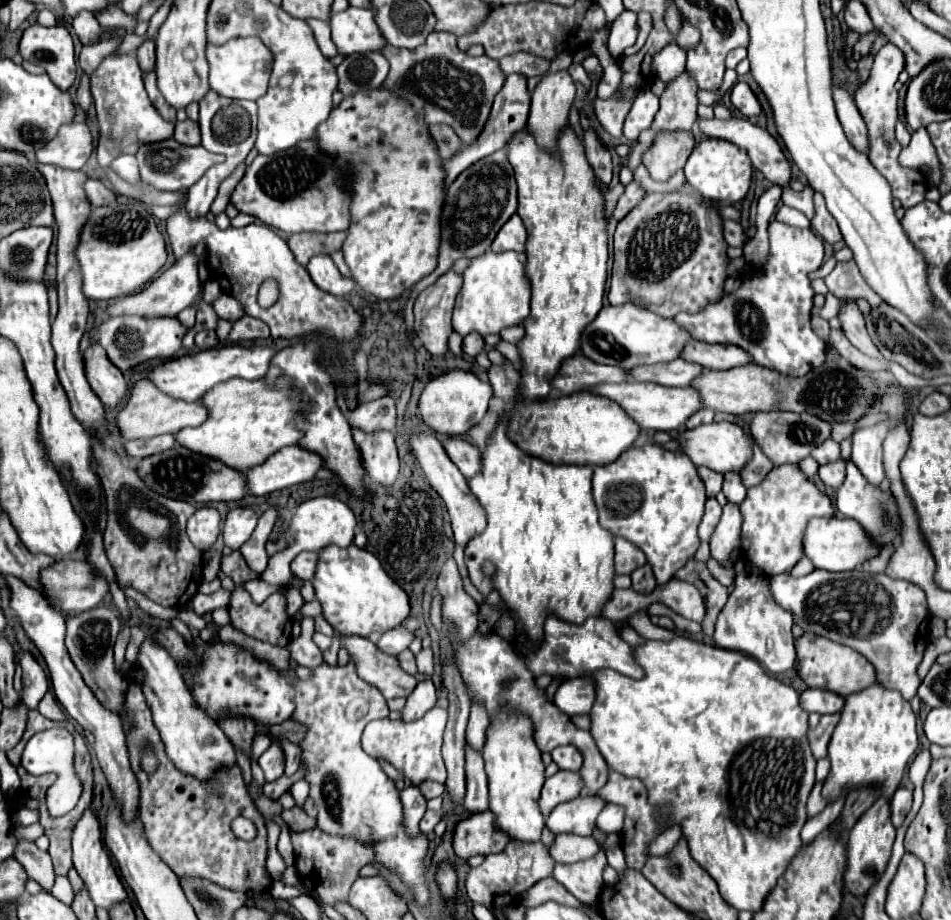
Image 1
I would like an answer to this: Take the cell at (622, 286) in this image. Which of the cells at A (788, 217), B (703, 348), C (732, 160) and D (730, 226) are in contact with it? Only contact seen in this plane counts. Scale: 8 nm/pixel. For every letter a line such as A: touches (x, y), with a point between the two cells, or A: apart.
A: apart
B: apart
C: touches (697, 192)
D: touches (722, 234)

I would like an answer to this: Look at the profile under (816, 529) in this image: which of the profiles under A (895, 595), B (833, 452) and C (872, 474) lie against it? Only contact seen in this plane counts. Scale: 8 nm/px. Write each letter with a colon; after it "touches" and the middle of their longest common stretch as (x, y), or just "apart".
A: touches (838, 571)
B: apart
C: apart

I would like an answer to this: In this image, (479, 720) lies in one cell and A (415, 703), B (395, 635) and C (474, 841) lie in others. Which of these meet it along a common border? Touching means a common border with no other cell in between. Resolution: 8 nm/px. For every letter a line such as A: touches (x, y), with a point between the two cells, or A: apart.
A: apart
B: apart
C: apart

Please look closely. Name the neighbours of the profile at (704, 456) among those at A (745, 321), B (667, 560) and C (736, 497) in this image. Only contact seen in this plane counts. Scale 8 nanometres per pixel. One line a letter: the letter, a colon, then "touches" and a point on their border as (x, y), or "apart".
A: apart
B: touches (689, 458)
C: touches (731, 471)

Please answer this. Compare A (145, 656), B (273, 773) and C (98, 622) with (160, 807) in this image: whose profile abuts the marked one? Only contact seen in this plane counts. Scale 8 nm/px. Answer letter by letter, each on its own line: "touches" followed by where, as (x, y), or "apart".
A: touches (162, 740)
B: apart
C: touches (124, 694)

